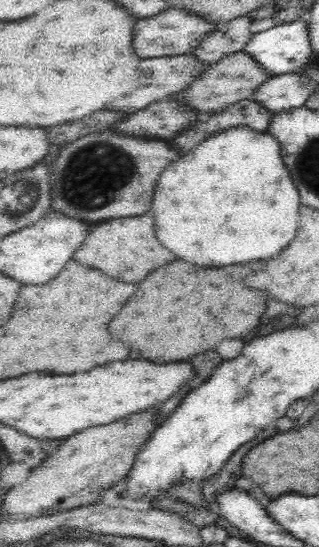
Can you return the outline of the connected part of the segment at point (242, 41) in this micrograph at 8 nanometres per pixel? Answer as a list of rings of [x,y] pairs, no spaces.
[[[239,17],[229,23],[216,22],[216,30],[211,32],[199,48],[192,51],[205,64],[210,65],[229,54],[244,51],[244,47],[255,35],[250,30],[251,19]]]

